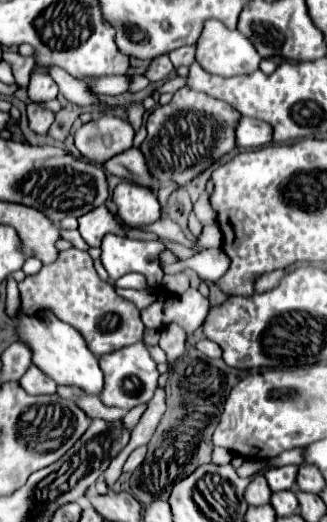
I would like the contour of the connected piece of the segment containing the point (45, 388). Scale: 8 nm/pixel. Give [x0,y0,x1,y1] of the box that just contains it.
[18,366,58,394]

